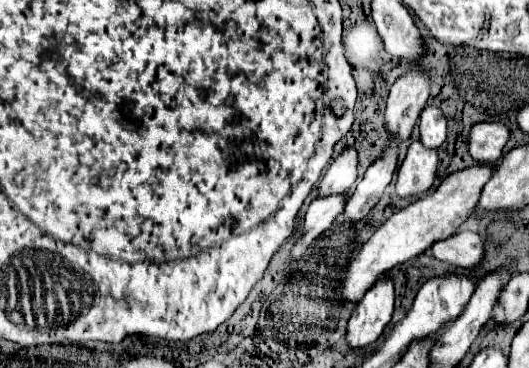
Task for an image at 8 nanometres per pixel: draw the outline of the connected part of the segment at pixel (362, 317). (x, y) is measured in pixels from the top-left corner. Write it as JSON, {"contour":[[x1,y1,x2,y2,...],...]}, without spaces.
{"contour":[[379,278,361,302,353,308,347,326,347,342,351,348,361,348,375,342,389,324,395,306,395,286,391,278]]}

